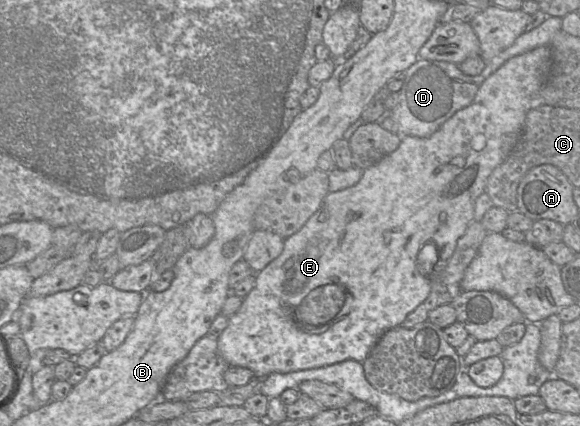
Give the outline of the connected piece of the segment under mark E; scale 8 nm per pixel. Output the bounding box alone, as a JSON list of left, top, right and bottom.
[217,45,552,378]

